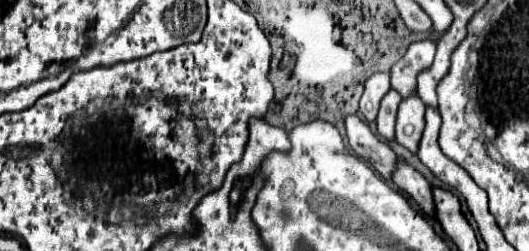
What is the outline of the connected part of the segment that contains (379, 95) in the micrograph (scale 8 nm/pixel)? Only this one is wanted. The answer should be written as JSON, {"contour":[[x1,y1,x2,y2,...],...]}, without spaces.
{"contour":[[375,73,373,77,367,79,365,93,359,103,359,111,365,115,367,121,375,121,377,111,379,111,379,103,389,93,389,89,391,89,391,83,389,83,387,73]]}

